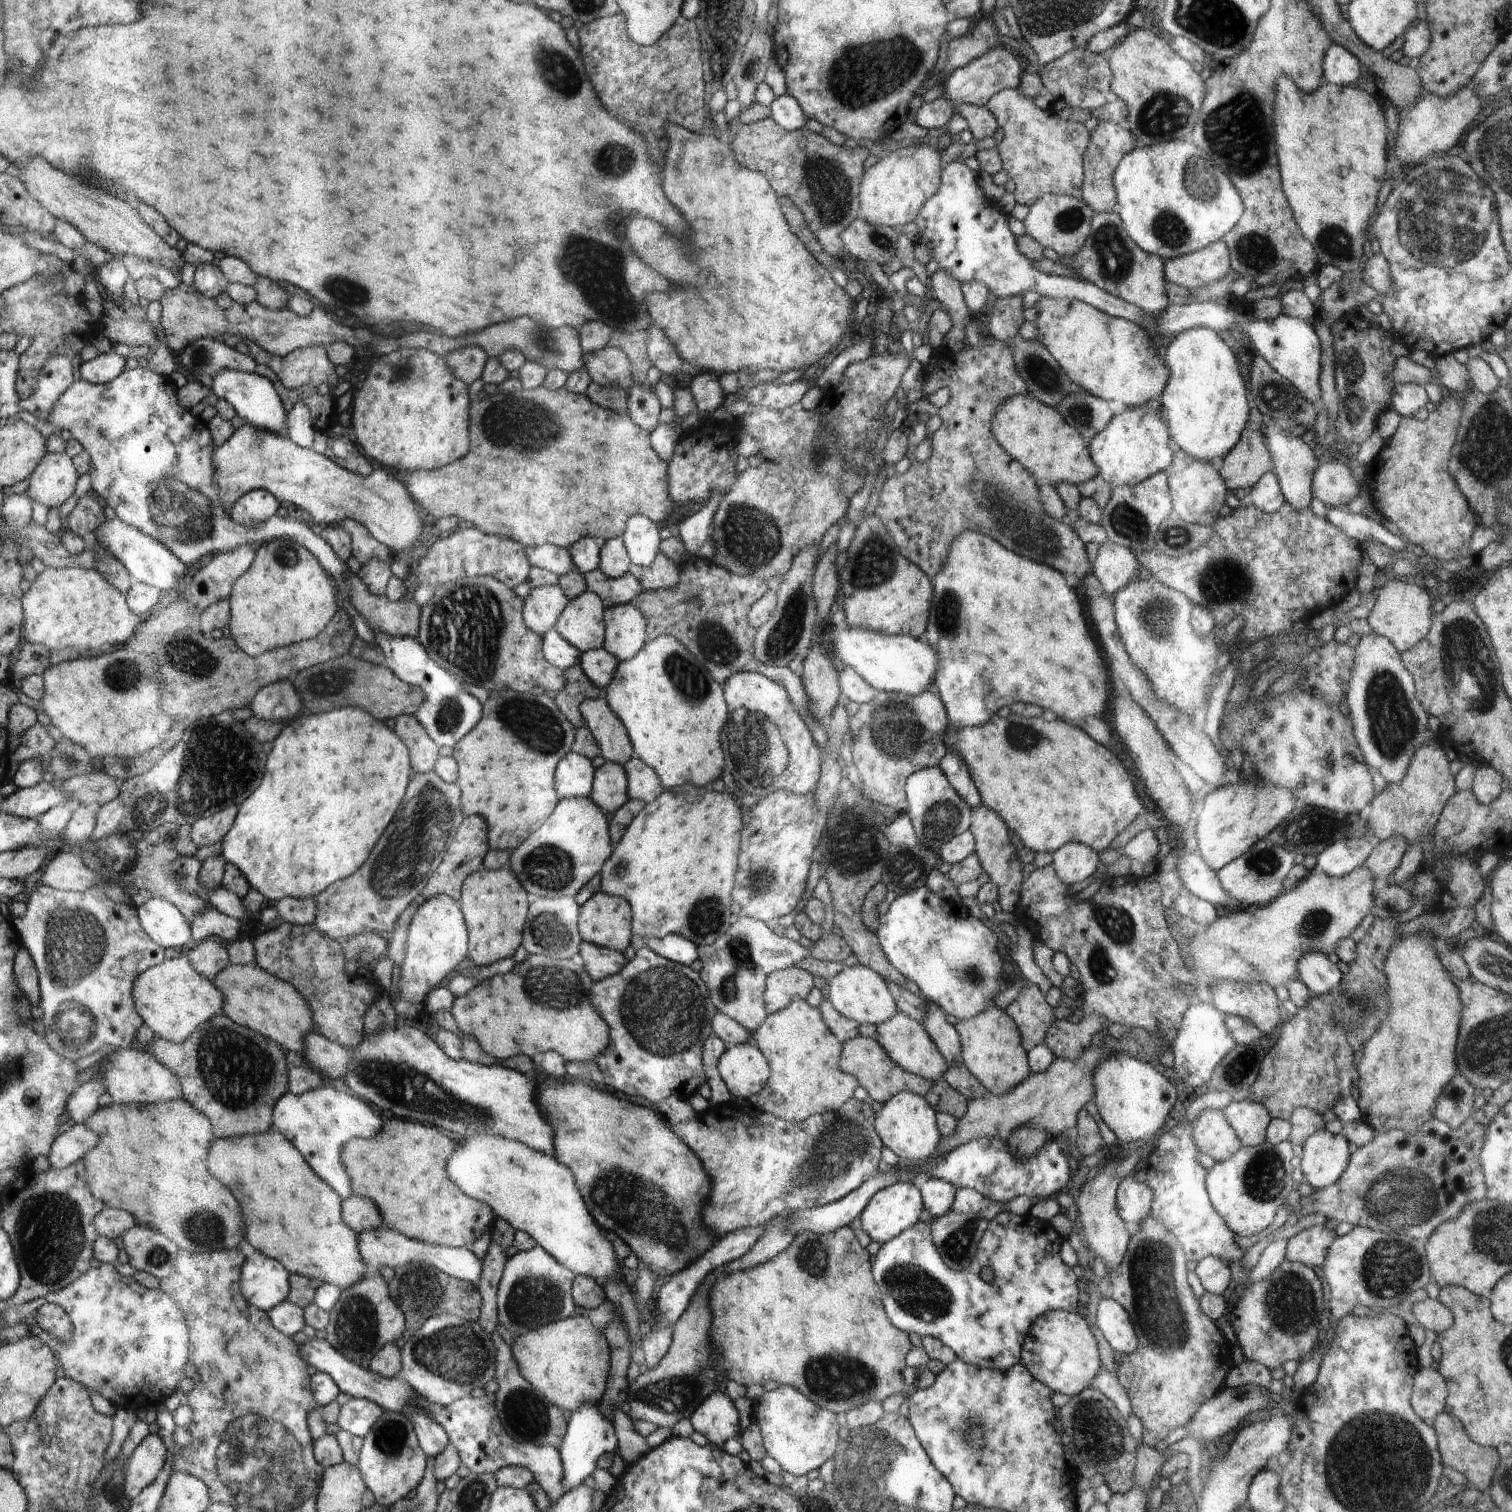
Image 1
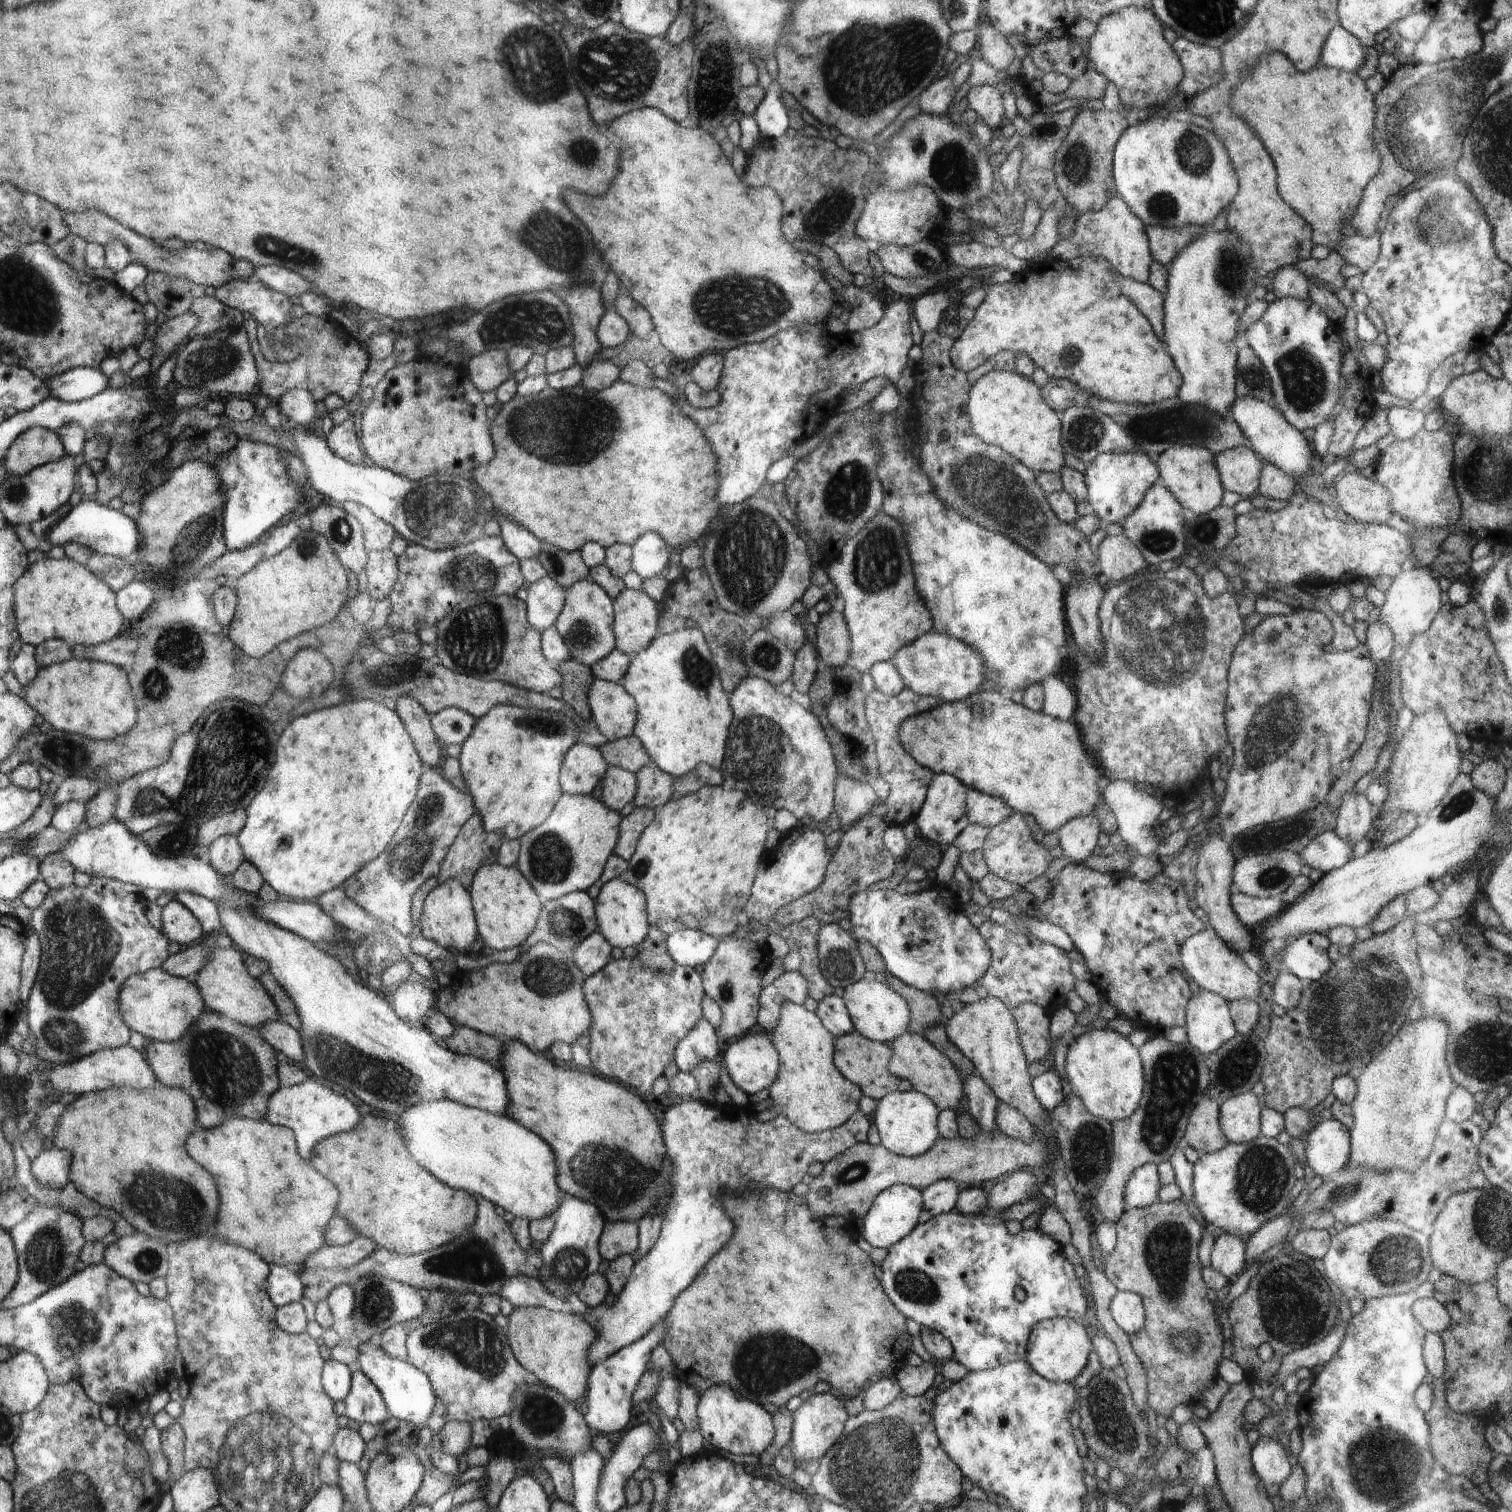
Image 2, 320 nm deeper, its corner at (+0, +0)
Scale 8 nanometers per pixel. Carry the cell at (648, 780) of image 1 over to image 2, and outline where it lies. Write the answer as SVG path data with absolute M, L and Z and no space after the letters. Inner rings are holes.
M652 765L643 766L637 773L639 794L636 795L636 807L659 809L672 799L677 778Z

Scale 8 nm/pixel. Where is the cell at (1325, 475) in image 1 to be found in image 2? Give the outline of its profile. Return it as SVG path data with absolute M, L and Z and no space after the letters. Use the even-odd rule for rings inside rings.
M1347 468L1334 483L1336 501L1354 521L1387 524L1393 514L1389 496L1380 483Z

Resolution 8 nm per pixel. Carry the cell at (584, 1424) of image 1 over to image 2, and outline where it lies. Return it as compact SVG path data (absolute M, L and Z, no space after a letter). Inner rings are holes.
M665 1319L651 1328L647 1335L635 1343L624 1347L622 1351L615 1352L603 1363L598 1363L590 1368L587 1382L587 1392L584 1400L588 1404L588 1412L583 1416L589 1428L598 1432L620 1432L630 1420L632 1412L632 1396L635 1388L639 1384L644 1372L646 1372L646 1362L650 1360L650 1354L658 1342L662 1342L663 1336L667 1334Z

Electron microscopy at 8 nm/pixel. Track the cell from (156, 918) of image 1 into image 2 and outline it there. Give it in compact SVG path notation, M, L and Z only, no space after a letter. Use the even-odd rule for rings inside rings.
M166 899L162 902L163 931L168 933L172 942L181 946L193 946L196 940L202 938L200 921L191 909L186 908L180 901Z

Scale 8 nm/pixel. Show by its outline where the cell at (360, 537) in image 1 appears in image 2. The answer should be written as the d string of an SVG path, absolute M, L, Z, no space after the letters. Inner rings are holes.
M346 501L339 504L348 514L358 519L359 525L363 528L365 549L367 551L381 551L390 546L394 540L392 525L377 517L375 513L364 505L354 501Z

